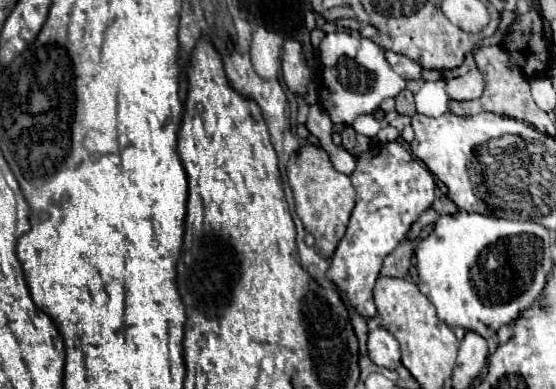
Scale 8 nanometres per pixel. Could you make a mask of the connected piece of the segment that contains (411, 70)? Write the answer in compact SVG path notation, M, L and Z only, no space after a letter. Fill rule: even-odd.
M385 51L385 59L389 61L391 69L395 73L399 73L403 79L419 79L419 73L421 73L421 65L415 65L415 61L399 55L399 53L393 53L393 51Z

